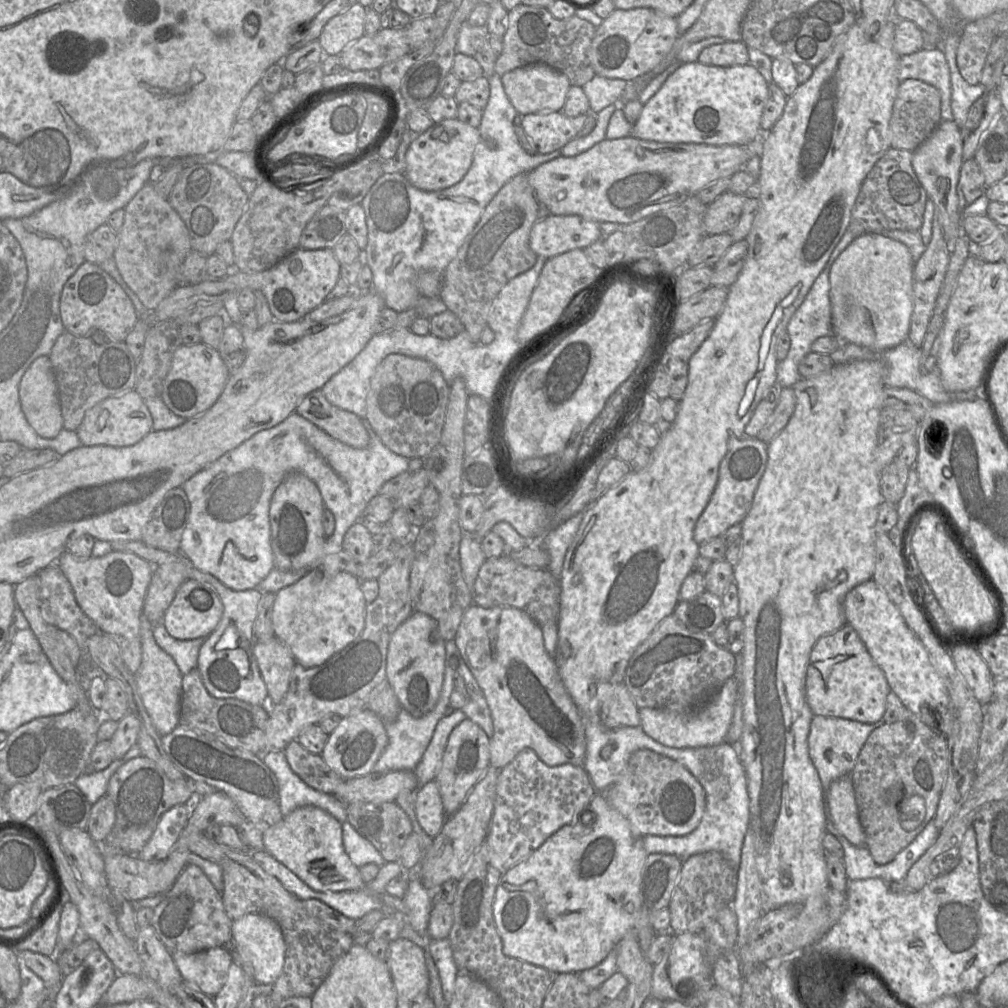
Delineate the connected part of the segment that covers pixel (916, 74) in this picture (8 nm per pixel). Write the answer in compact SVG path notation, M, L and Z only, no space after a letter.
M941 46L900 56L898 77L900 81L919 79L937 88L941 95L942 120L954 121L950 69Z

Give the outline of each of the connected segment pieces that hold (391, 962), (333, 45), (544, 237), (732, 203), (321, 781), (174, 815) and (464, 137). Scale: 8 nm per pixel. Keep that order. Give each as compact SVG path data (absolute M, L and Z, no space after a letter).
M401 936L390 942L386 964L398 997L413 1002L420 994L428 993L425 956L417 944Z
M355 3L326 23L318 38L324 56L339 56L351 43L365 35L367 9Z
M548 215L536 222L529 245L537 256L552 258L574 249L585 249L603 238L599 223L578 215Z
M726 191L707 206L703 218L706 235L729 233L739 222L746 195Z
M297 740L291 741L284 749L287 762L292 771L308 786L323 793L334 794L334 791L345 779L336 774L324 761L323 757L305 749Z
M181 804L166 811L138 857L148 862L166 860L189 821L191 809L192 804Z
M447 119L433 124L410 144L406 155L405 177L411 185L423 191L438 191L461 181L469 170L479 129L459 119Z

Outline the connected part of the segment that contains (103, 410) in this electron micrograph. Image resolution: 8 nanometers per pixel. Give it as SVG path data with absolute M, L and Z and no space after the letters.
M135 389L108 397L89 409L76 433L84 446L131 446L153 431L153 419L144 399Z

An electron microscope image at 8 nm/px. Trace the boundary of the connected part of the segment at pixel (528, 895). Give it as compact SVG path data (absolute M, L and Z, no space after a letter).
M597 792L586 807L586 811L592 817L587 816L584 822L578 817L572 823L561 827L527 858L510 867L501 876L495 890L492 908L495 925L502 941L502 951L506 956L543 967L554 973L579 973L598 965L618 942L634 929L635 920L642 907L642 870L648 856L643 847L643 836L633 833L627 819L608 803L604 794Z

